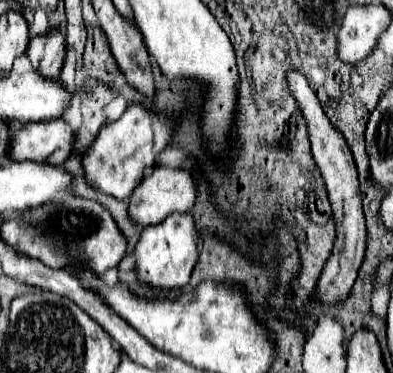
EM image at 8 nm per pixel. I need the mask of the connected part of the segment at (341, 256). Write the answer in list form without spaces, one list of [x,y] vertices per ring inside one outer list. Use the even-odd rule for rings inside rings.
[[[288,70],[286,82],[288,82],[290,92],[302,110],[304,120],[306,120],[308,134],[310,134],[310,146],[312,146],[312,158],[314,158],[316,166],[320,168],[320,174],[322,174],[322,180],[326,184],[326,192],[330,198],[332,216],[336,222],[334,250],[332,250],[332,256],[328,258],[328,262],[320,274],[320,280],[318,280],[316,292],[312,294],[312,300],[316,300],[318,304],[336,304],[336,302],[342,302],[348,298],[348,294],[354,286],[354,280],[358,276],[358,268],[362,264],[364,248],[366,248],[366,224],[364,224],[362,200],[360,200],[360,192],[358,192],[358,172],[356,172],[350,148],[346,146],[346,140],[328,120],[320,100],[316,98],[314,90],[308,86],[306,78],[298,70]]]

